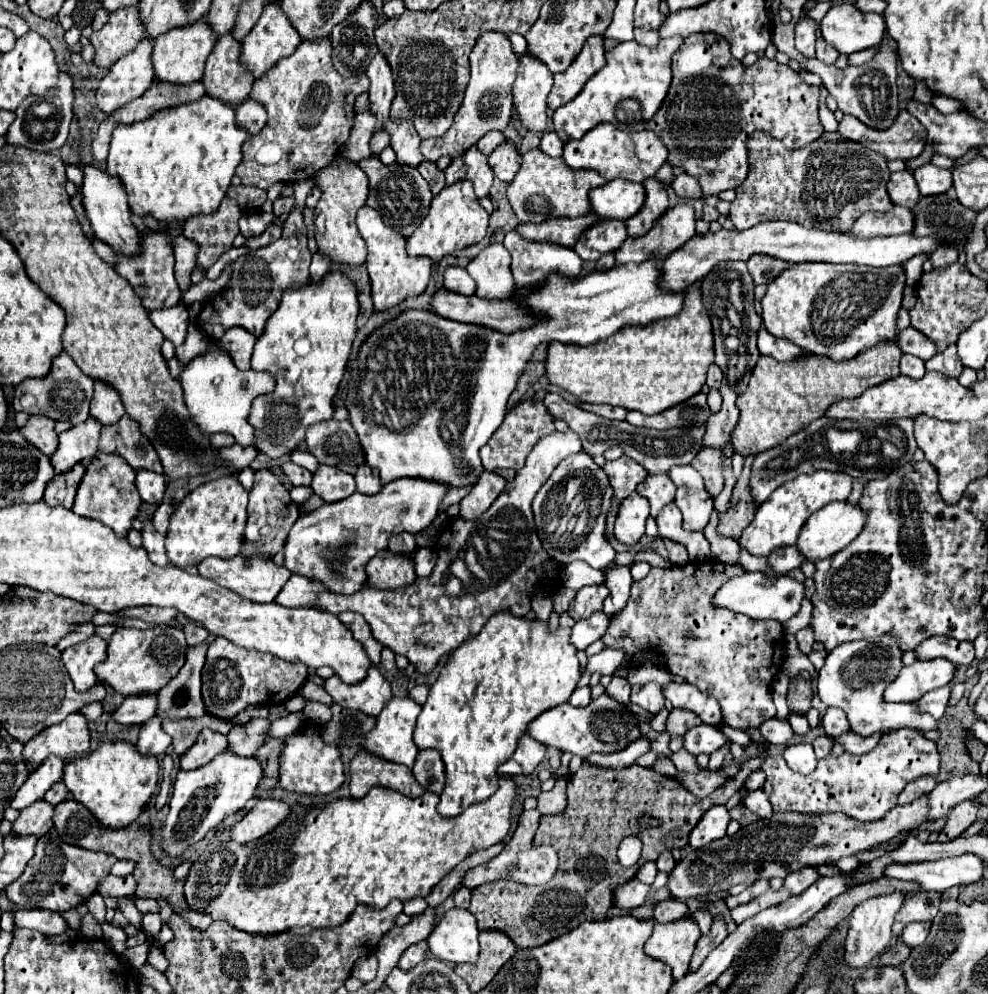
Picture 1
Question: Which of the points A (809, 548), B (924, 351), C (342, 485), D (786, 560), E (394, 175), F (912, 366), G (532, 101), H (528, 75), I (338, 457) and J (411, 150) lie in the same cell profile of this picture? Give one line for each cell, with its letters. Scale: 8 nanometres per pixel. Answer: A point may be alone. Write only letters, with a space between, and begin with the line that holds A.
A
B
C
D
E
F
G H
I
J

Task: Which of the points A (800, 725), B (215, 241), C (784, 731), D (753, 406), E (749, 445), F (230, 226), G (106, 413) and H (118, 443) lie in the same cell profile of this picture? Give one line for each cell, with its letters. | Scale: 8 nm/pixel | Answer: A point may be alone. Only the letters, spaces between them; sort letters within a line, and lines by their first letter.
A
B F
C
D E
G
H

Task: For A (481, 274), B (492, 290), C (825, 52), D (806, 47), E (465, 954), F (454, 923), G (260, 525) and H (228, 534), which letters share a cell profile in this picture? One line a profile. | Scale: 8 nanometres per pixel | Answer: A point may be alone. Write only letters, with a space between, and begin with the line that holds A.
A B
C
D
E F
G
H

